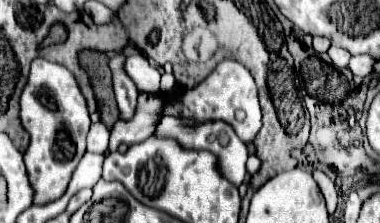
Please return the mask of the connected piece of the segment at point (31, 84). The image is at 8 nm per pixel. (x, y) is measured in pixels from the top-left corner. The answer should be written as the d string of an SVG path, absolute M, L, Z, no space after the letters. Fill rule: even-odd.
M34 59L28 83L20 97L20 119L22 127L30 133L30 145L24 153L24 163L34 187L34 203L50 203L64 195L72 171L86 151L90 115L74 75L58 63Z

